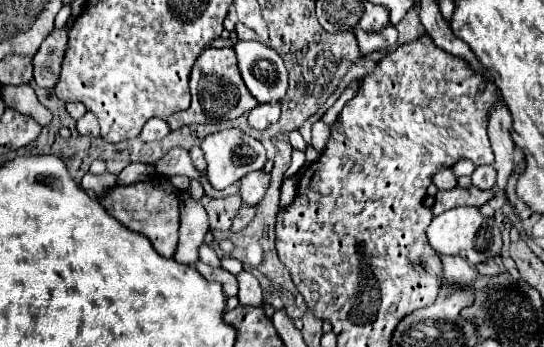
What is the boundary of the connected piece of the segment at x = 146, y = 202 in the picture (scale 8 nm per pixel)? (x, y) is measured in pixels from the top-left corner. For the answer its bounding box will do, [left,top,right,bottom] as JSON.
[99,179,179,257]

